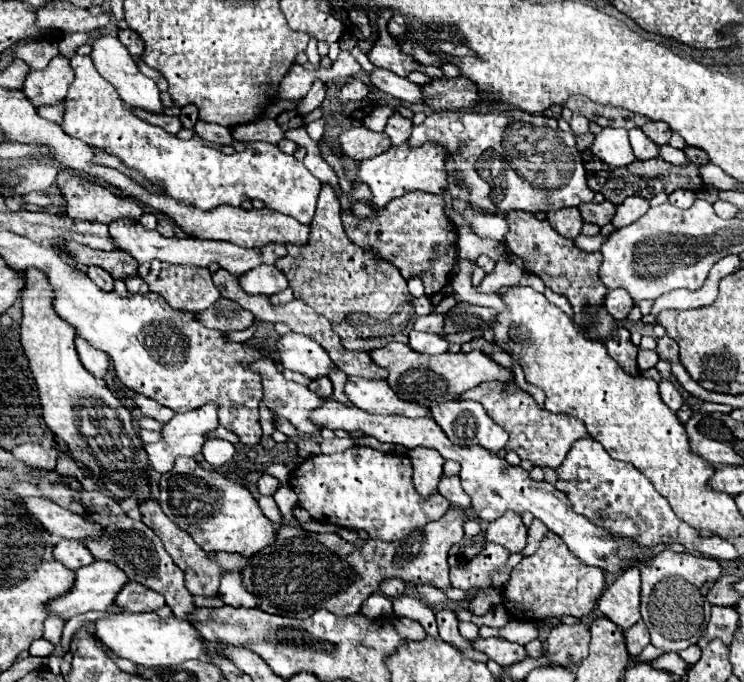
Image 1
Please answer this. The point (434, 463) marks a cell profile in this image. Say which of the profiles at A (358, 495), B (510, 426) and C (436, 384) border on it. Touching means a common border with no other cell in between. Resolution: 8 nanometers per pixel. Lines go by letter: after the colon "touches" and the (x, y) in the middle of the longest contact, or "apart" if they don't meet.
A: touches (413, 482)
B: apart
C: apart

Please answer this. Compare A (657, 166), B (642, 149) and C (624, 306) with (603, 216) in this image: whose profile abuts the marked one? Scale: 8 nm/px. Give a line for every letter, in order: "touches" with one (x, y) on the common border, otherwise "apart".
A: touches (611, 202)
B: apart
C: apart

